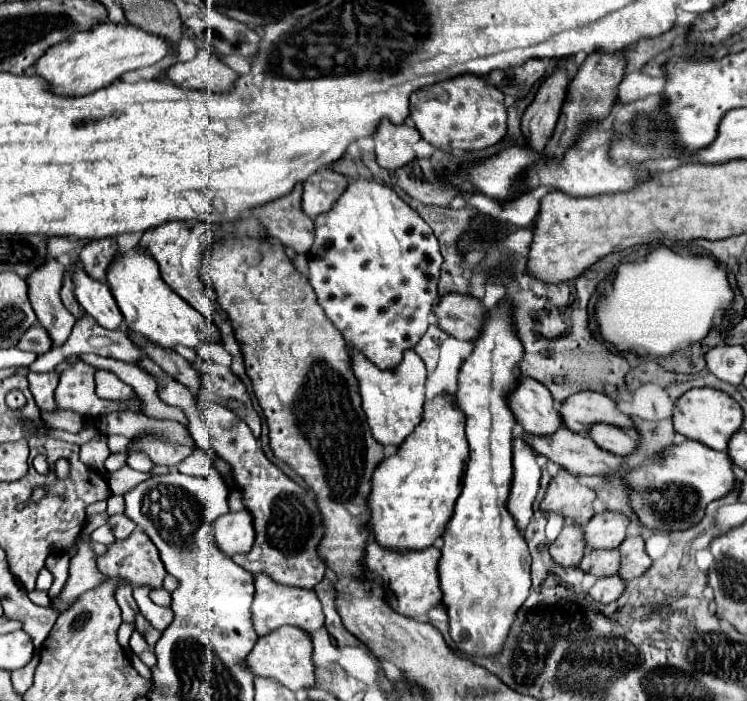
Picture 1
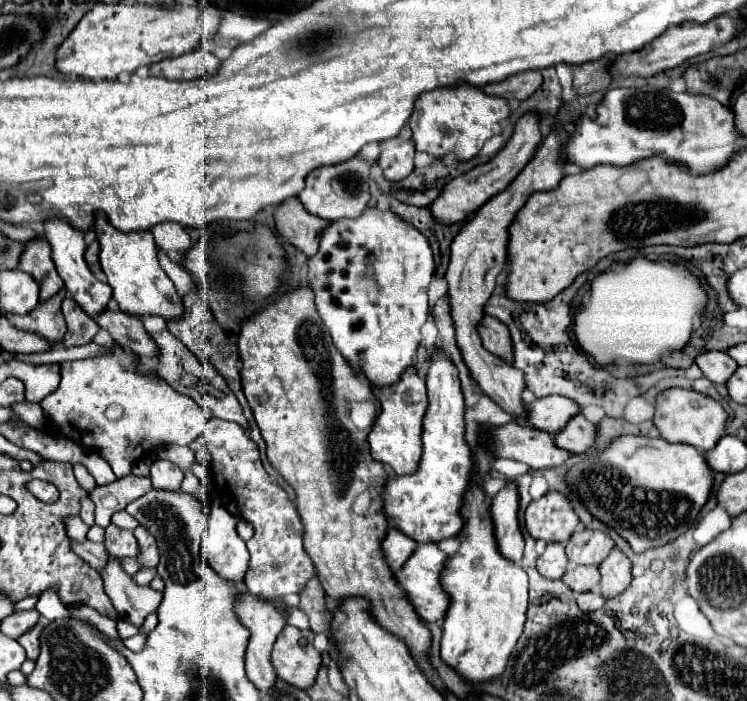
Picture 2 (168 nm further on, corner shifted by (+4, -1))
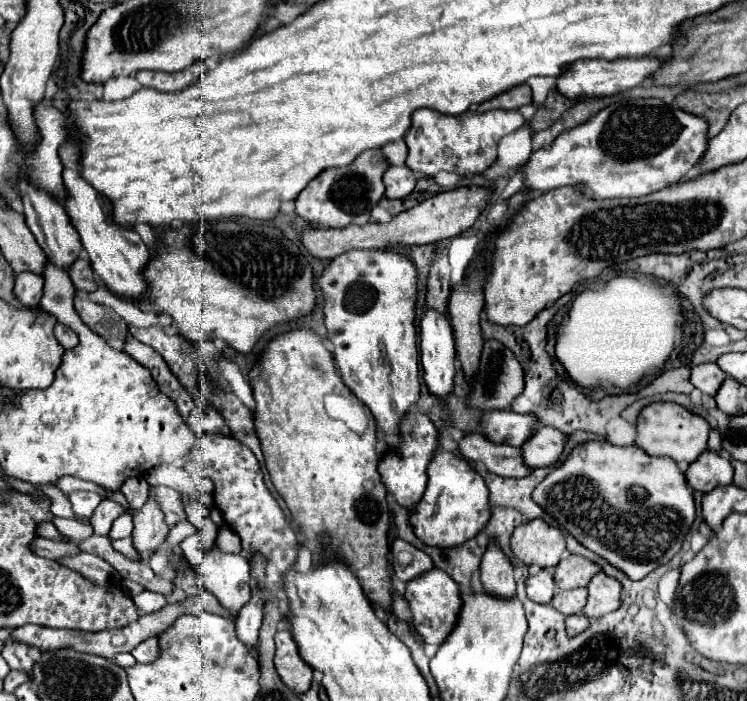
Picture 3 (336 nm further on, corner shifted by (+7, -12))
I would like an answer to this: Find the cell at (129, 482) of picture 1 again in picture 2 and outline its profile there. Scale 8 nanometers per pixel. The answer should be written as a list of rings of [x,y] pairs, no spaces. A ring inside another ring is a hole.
[[[117,343],[111,345],[109,353],[81,361],[65,361],[61,367],[59,387],[39,403],[53,429],[67,435],[67,439],[97,451],[119,479],[129,475],[133,463],[151,455],[159,445],[189,445],[203,433],[205,417],[209,417],[209,413],[203,411],[191,397],[175,391],[165,379],[139,375],[139,363],[141,361],[135,353],[121,349]]]

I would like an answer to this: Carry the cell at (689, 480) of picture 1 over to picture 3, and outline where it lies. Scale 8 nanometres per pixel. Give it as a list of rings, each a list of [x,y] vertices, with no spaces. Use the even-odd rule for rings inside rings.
[[[596,440],[576,446],[564,464],[536,486],[534,500],[580,544],[624,570],[632,580],[640,580],[658,566],[668,564],[680,552],[696,518],[692,492],[682,468],[672,458],[650,456],[638,446],[614,446]]]

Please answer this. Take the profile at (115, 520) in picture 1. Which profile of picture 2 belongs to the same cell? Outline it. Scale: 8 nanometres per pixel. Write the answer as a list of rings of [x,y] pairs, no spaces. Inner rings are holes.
[[[109,525],[105,529],[105,549],[113,557],[137,557],[139,555],[139,545],[133,537],[131,531],[119,529],[115,525]]]

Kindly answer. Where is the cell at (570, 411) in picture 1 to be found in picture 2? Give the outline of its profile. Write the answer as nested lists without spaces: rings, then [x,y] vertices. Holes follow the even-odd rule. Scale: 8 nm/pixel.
[[[551,395],[543,399],[535,399],[531,403],[523,403],[525,407],[525,423],[547,431],[547,433],[557,433],[567,425],[567,421],[579,413],[579,407],[575,401],[561,397],[561,395]]]

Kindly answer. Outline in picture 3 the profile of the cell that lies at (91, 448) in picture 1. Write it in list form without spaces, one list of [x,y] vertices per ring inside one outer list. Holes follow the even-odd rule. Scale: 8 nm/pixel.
[[[72,492],[68,494],[70,502],[72,502],[72,510],[78,514],[78,516],[86,516],[90,518],[94,508],[100,504],[100,496],[96,492]]]

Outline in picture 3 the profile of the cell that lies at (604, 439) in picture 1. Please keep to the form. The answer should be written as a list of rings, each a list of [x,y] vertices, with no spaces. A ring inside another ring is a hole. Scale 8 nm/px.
[[[540,426],[534,436],[522,446],[524,450],[524,462],[532,468],[540,466],[552,466],[560,460],[564,454],[568,436],[552,426]]]

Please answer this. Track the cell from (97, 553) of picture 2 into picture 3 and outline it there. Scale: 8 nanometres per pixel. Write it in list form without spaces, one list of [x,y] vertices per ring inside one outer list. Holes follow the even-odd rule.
[[[36,538],[32,542],[32,550],[38,556],[50,558],[50,560],[60,560],[60,558],[70,558],[80,554],[80,548],[72,542],[56,542],[56,540],[46,540],[46,538]]]

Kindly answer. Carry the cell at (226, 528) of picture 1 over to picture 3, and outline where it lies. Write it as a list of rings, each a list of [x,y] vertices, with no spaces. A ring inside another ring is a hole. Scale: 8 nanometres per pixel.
[[[212,546],[204,556],[198,572],[198,584],[210,590],[222,606],[238,612],[250,600],[250,564],[242,554],[226,554]]]

